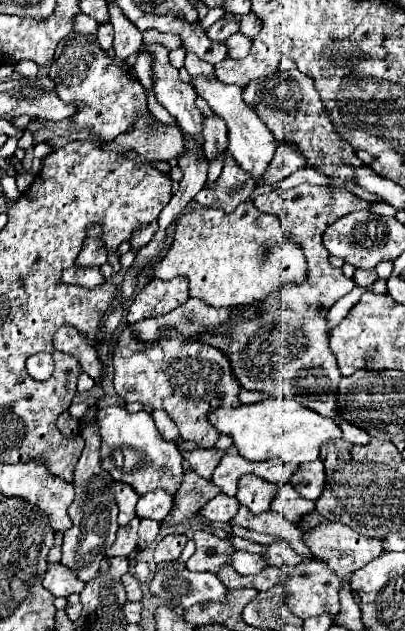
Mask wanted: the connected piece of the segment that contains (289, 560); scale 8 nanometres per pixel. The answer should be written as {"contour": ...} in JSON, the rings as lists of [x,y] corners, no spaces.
{"contour":[[[277,541],[273,545],[267,545],[265,553],[261,553],[263,559],[267,559],[269,565],[281,567],[281,565],[297,565],[299,561],[305,561],[303,555],[297,555],[295,551],[291,551],[291,547],[285,541]]]}

